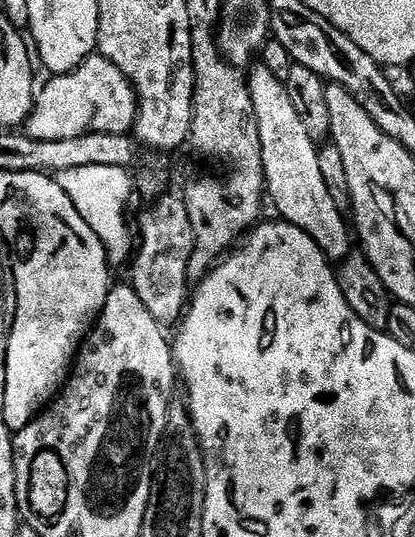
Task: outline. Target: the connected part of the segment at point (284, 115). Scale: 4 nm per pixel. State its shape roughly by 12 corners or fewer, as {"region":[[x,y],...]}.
{"region":[[247,73],[271,207],[343,262],[354,236],[286,84]]}

